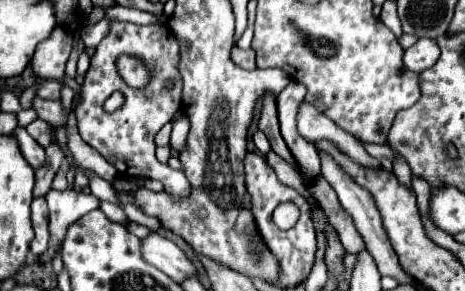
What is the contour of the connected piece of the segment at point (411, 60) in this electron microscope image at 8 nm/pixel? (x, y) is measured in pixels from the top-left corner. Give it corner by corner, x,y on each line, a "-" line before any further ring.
417,39
417,43
405,49
403,53
403,65
415,73
421,73
423,69
435,65
437,59
439,59
439,45
433,39

